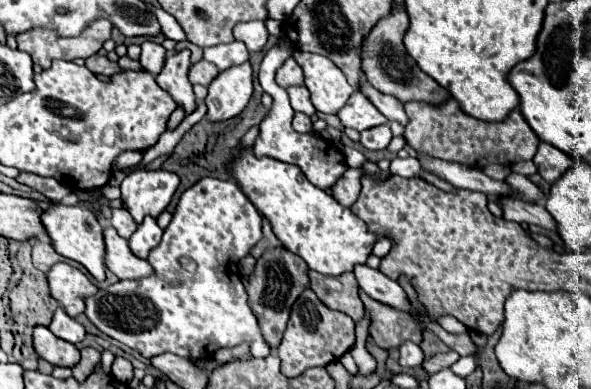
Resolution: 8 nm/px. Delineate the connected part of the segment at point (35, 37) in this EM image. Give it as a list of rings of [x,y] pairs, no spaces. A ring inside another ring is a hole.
[[[98,19],[96,23],[90,23],[78,37],[58,37],[54,31],[36,29],[18,35],[16,41],[20,51],[28,53],[42,69],[48,69],[54,59],[88,59],[102,47],[106,39],[110,39],[110,31],[112,23],[108,23],[108,19]]]

